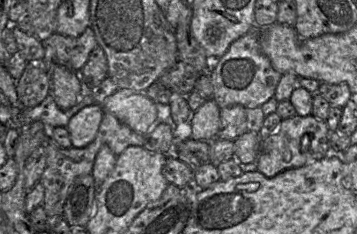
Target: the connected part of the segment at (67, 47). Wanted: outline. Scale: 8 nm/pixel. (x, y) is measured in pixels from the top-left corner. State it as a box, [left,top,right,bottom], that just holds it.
[43,27,98,73]

